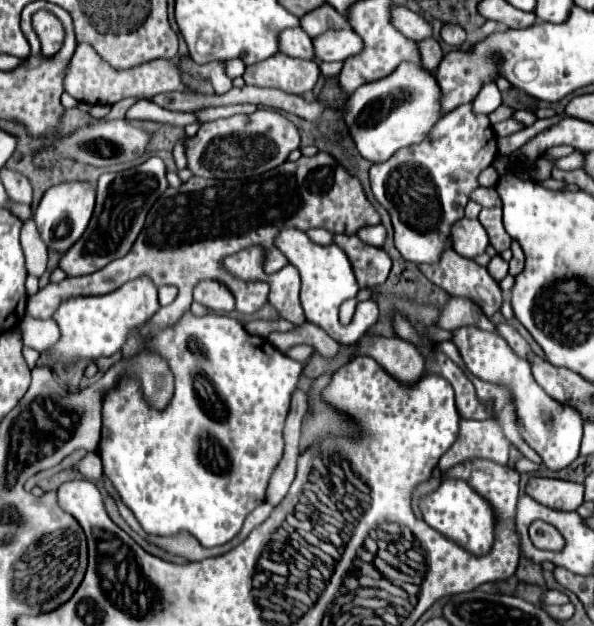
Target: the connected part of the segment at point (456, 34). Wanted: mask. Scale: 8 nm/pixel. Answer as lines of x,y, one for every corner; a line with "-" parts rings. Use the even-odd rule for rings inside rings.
444,26
440,34
442,34
442,40
454,48
460,48
466,42
466,32
458,26

